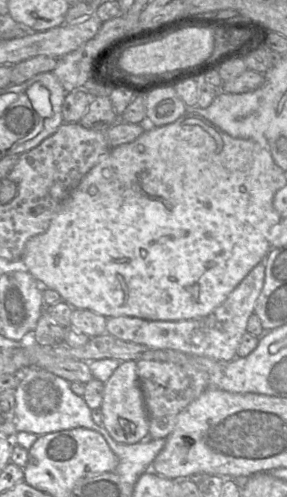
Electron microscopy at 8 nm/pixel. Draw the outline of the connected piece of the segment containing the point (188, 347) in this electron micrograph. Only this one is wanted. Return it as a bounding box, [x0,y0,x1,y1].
[106,262,265,363]

